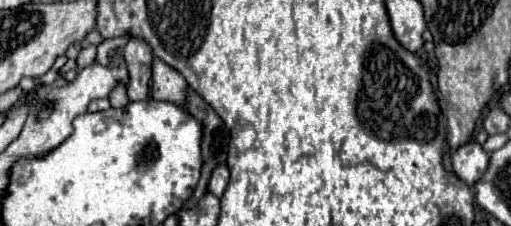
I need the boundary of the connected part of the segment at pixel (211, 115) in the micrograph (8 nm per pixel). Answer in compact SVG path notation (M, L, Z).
M186 88L186 106L188 106L188 112L192 116L196 116L198 122L204 126L202 176L200 176L200 182L198 182L192 198L186 202L186 208L192 208L208 192L208 178L212 176L212 170L220 164L226 164L230 132L224 126L222 118L212 110L212 106L206 104L202 100L202 96L198 92L194 92L192 88Z

